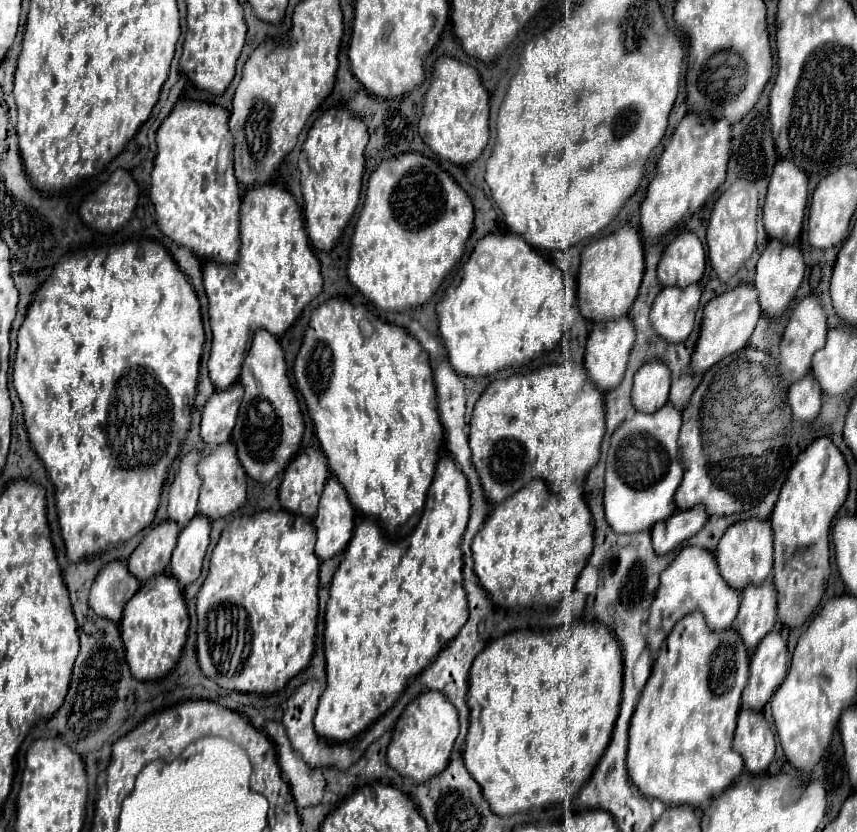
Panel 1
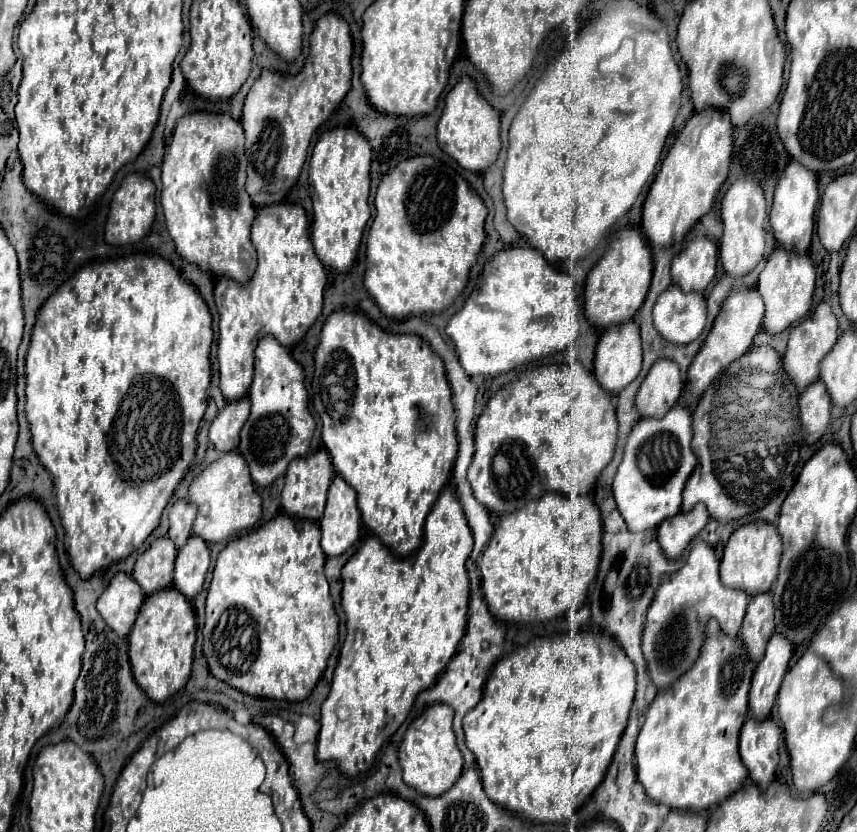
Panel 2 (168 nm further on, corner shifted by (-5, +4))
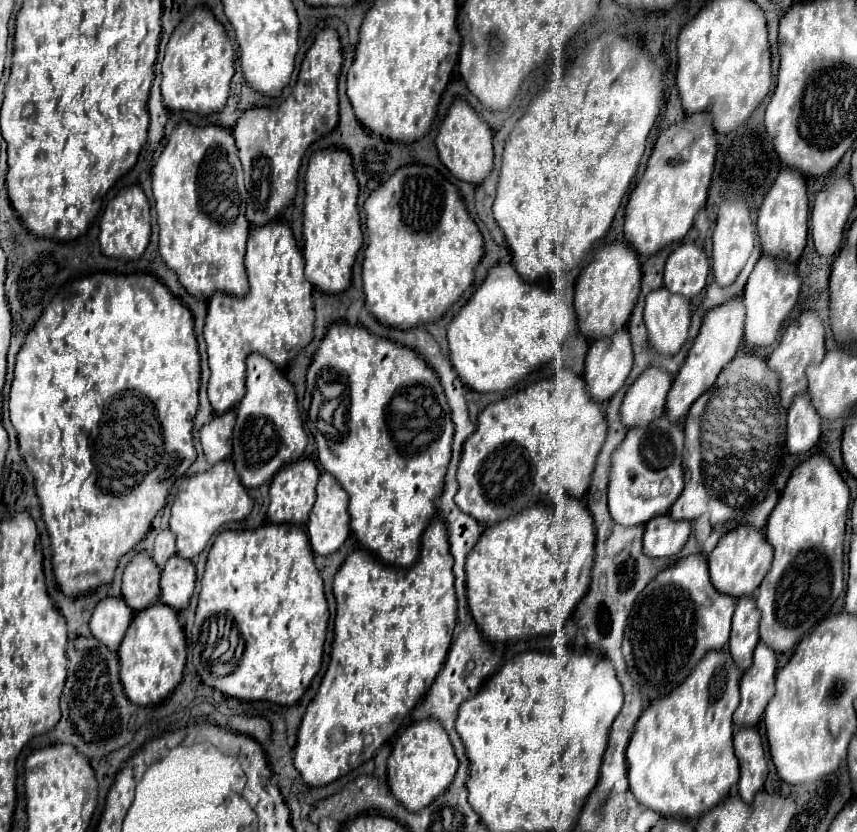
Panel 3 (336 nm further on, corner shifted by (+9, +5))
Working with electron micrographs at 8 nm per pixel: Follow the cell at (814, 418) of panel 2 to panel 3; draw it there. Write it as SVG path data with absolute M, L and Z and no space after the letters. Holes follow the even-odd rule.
M802 393L794 397L788 409L788 427L786 427L786 447L792 455L808 453L820 439L820 423L816 409L812 407L810 395Z

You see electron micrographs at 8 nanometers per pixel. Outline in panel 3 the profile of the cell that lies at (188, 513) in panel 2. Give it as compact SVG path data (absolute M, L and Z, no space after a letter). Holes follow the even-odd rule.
M164 531L164 533L158 533L156 537L156 543L154 543L154 551L152 551L152 561L164 569L166 561L176 555L176 545L174 545L174 535Z

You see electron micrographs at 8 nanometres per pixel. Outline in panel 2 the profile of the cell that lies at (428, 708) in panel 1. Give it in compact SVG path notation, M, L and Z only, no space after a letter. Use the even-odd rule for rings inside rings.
M444 704L428 706L416 722L406 730L404 740L398 748L398 762L404 772L404 782L412 788L420 790L426 796L440 796L446 792L462 772L462 752L456 746L454 730L452 730L454 710Z

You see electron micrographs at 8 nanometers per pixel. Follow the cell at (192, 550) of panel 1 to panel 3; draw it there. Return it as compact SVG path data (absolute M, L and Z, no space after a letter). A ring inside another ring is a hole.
M178 555L170 557L160 579L160 587L162 587L160 601L164 605L170 605L174 611L186 609L194 593L194 581L196 581L194 563Z

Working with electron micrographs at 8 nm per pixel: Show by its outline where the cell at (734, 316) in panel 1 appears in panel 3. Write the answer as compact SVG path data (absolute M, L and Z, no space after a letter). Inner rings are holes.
M732 299L706 313L700 333L694 339L688 351L688 357L676 375L676 383L672 383L672 389L668 393L666 415L670 417L670 421L678 423L680 419L684 419L690 405L716 383L720 371L734 359L742 343L742 337L744 337L744 301L742 299Z

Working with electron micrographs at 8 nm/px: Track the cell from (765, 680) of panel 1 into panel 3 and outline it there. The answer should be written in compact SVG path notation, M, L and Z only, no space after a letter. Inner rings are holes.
M760 641L754 651L754 661L750 669L740 679L740 705L734 711L736 727L754 727L766 711L770 697L774 697L774 677L776 677L776 655Z

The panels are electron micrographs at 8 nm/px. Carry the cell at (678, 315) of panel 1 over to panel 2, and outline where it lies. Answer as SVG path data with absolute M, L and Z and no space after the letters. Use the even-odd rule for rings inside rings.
M672 284L660 294L654 306L656 330L674 344L690 344L696 340L706 324L704 294L684 294L680 286Z

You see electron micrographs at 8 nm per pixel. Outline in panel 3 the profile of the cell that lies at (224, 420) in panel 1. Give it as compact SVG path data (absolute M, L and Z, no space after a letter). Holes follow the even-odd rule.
M228 411L224 415L214 415L214 419L202 427L200 441L204 455L210 465L216 465L222 459L232 455L232 429L234 429L236 413Z

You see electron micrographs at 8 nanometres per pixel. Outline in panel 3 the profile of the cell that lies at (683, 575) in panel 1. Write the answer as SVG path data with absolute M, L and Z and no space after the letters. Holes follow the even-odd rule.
M704 555L682 557L676 565L660 571L636 599L626 623L626 633L622 643L622 655L626 661L628 673L634 679L634 683L638 683L642 695L646 695L648 699L658 699L668 695L692 673L694 665L698 665L698 661L710 649L724 649L730 637L734 607L736 607L734 597L718 593L712 587L708 577L708 559Z

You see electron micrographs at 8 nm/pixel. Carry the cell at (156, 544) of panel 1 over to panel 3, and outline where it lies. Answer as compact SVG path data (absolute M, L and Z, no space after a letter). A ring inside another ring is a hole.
M138 553L124 569L122 599L130 609L146 609L160 599L160 569L148 553Z

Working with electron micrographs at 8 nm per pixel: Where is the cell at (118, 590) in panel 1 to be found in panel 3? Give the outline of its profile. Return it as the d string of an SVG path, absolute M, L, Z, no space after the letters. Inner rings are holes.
M122 597L102 599L92 615L90 629L98 641L102 641L110 651L118 651L122 637L132 621L132 609L122 601Z

